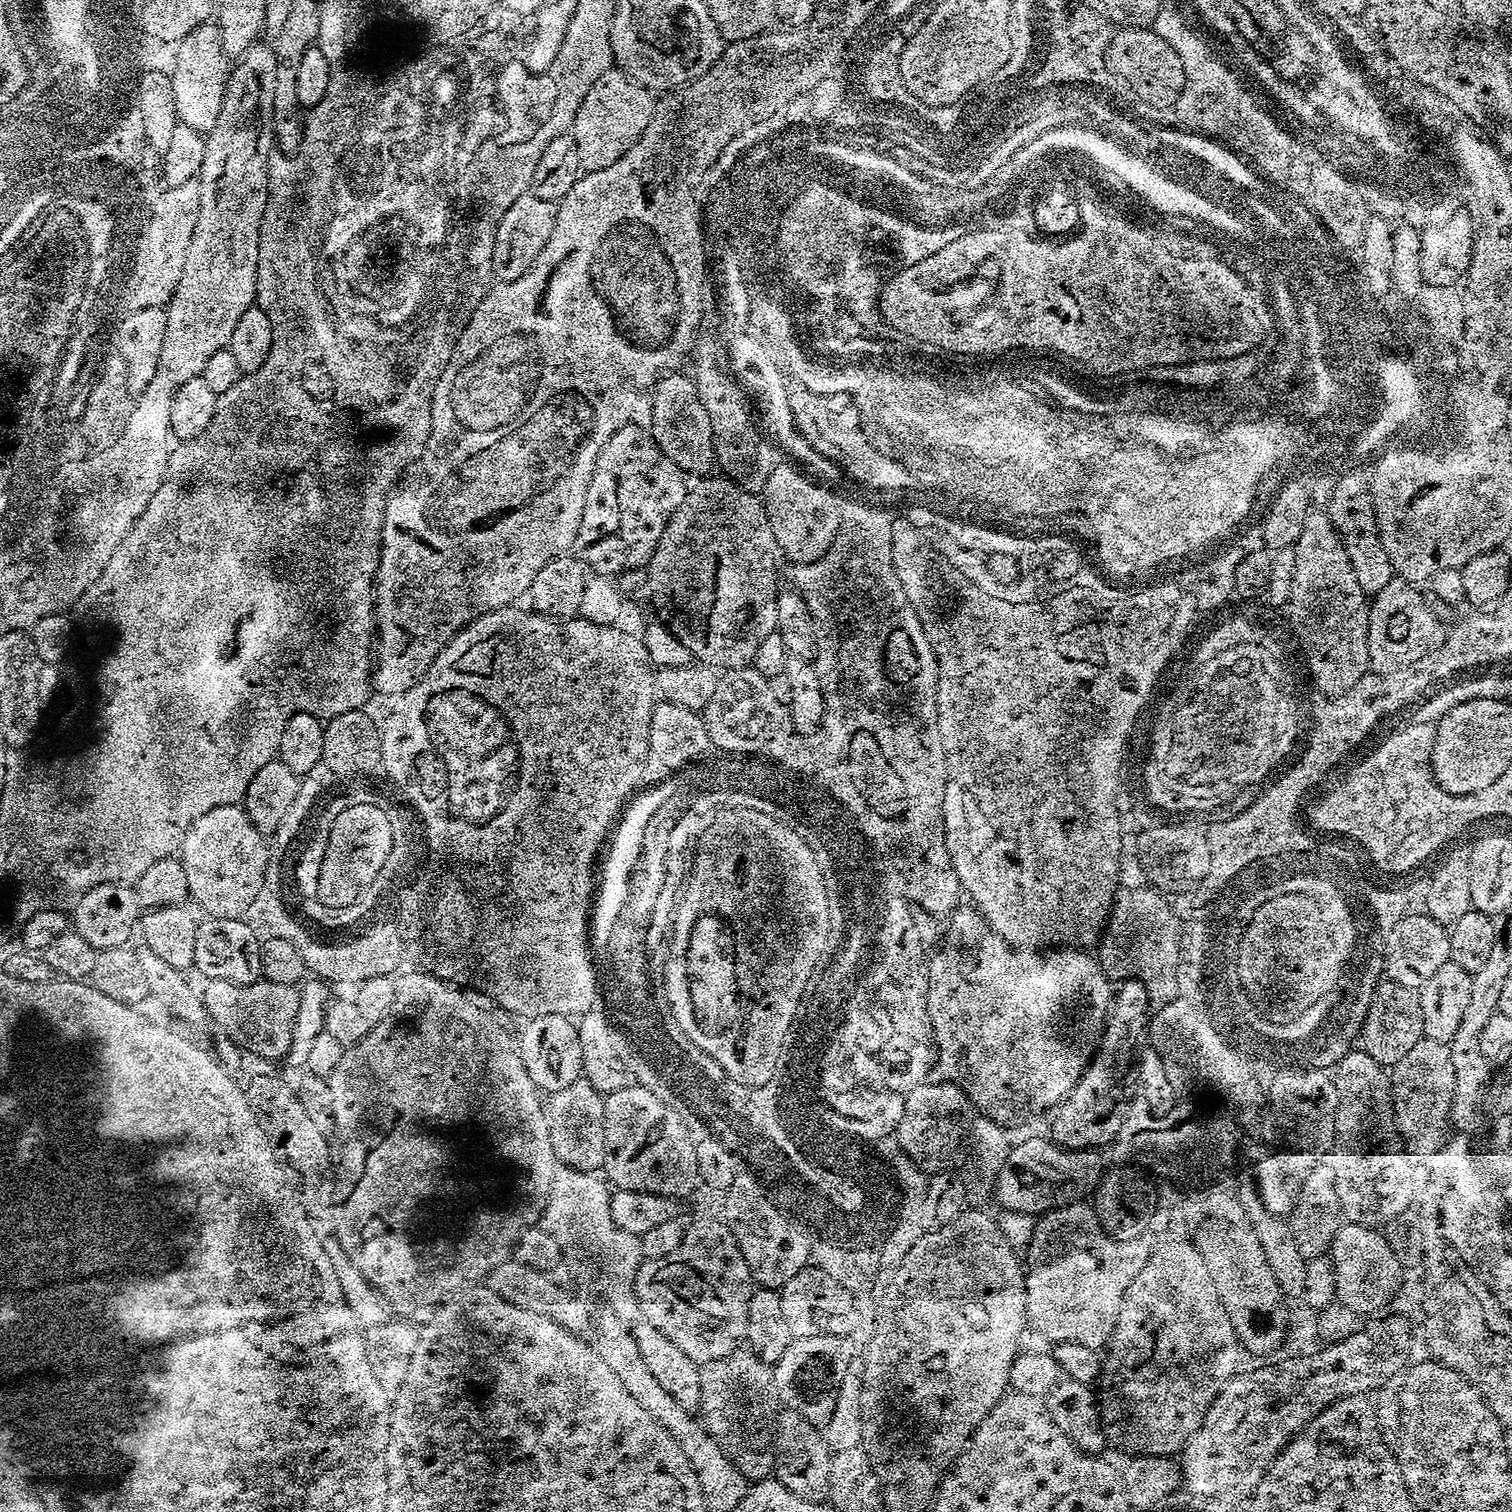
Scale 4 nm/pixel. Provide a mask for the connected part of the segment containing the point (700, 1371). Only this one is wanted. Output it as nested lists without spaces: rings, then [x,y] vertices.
[[[736,1353],[725,1356],[721,1359],[715,1359],[707,1364],[697,1367],[696,1384],[694,1380],[694,1398],[696,1394],[696,1412],[694,1408],[694,1419],[700,1428],[700,1432],[708,1439],[708,1444],[712,1449],[726,1461],[738,1475],[744,1477],[745,1481],[764,1480],[773,1475],[772,1471],[772,1420],[776,1417],[778,1411],[778,1403],[776,1404],[776,1380],[772,1377],[773,1369],[769,1365],[764,1364],[758,1357],[752,1356],[750,1353]]]

